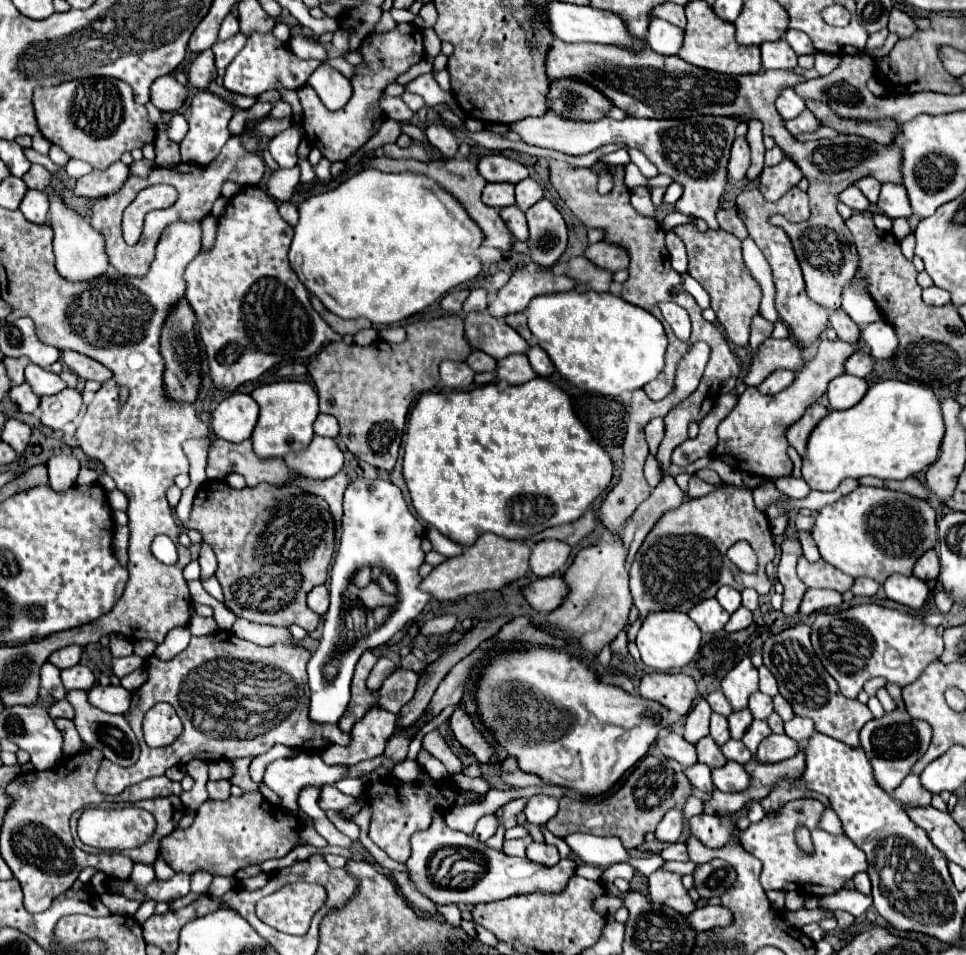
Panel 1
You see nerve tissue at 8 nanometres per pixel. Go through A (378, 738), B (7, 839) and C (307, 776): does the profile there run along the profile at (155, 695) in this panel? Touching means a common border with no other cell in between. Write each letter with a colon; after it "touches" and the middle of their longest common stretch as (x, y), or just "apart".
A: touches (337, 744)
B: touches (125, 789)
C: touches (307, 752)

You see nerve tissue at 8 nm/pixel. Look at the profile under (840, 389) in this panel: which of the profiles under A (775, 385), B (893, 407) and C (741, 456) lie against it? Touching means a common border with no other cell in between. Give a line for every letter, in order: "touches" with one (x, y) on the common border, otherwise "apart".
A: apart
B: touches (854, 404)
C: touches (832, 379)

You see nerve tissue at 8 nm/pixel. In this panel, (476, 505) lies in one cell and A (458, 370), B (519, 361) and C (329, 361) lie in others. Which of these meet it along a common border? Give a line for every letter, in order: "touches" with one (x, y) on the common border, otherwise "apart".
A: touches (458, 389)
B: touches (519, 383)
C: touches (410, 409)

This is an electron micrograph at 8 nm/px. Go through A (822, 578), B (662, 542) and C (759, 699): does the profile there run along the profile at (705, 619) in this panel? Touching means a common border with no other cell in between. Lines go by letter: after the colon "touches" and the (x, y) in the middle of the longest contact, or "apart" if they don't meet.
A: apart
B: touches (700, 601)
C: apart

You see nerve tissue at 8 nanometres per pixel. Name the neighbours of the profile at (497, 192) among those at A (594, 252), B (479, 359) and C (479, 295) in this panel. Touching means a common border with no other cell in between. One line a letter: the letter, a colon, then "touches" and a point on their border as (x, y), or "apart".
A: apart
B: apart
C: apart

